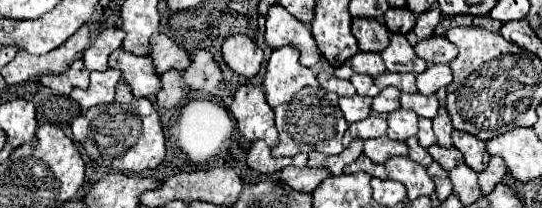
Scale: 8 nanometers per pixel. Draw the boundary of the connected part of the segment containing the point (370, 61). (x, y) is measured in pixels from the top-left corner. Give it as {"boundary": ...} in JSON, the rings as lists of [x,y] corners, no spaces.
{"boundary":[[[358,52],[354,58],[348,58],[348,62],[344,62],[342,66],[336,68],[334,76],[342,78],[342,80],[350,80],[354,74],[368,74],[368,76],[378,76],[386,72],[386,66],[382,62],[382,58],[378,54],[364,54]]]}

